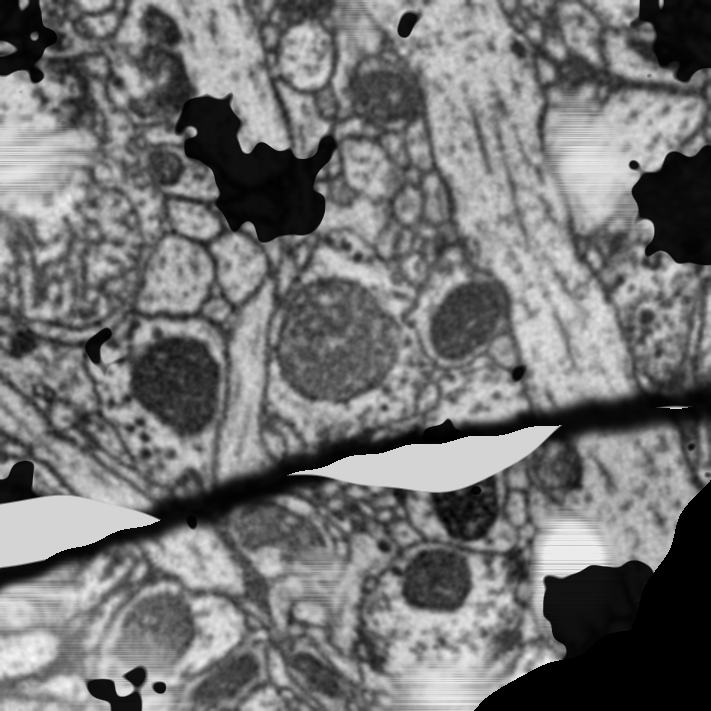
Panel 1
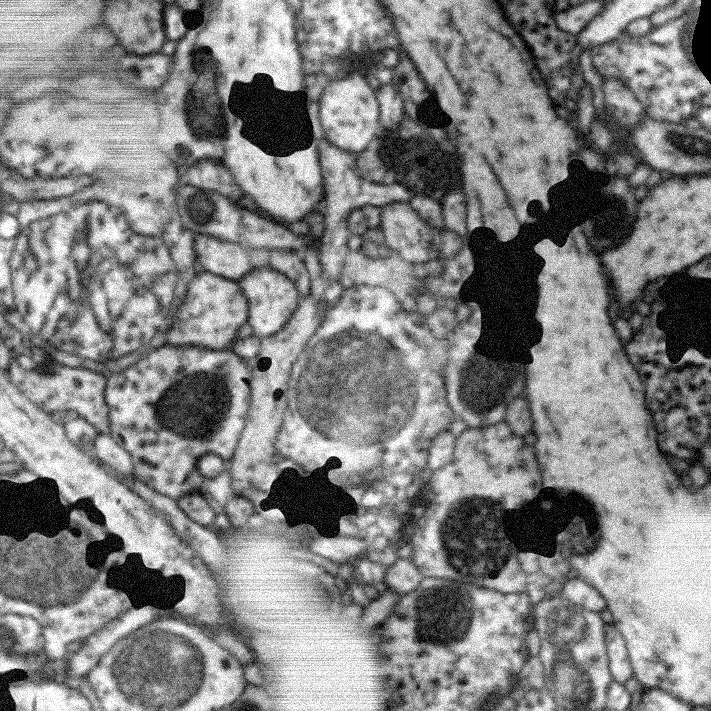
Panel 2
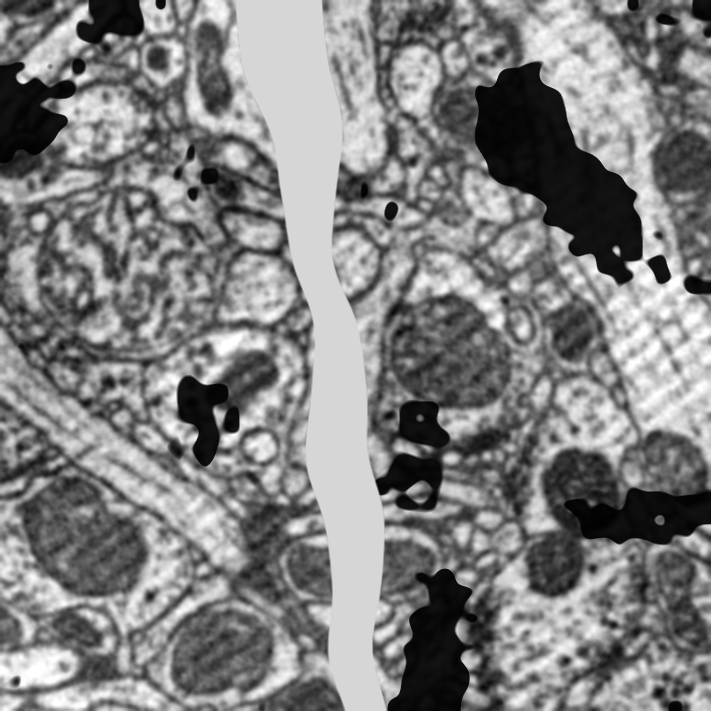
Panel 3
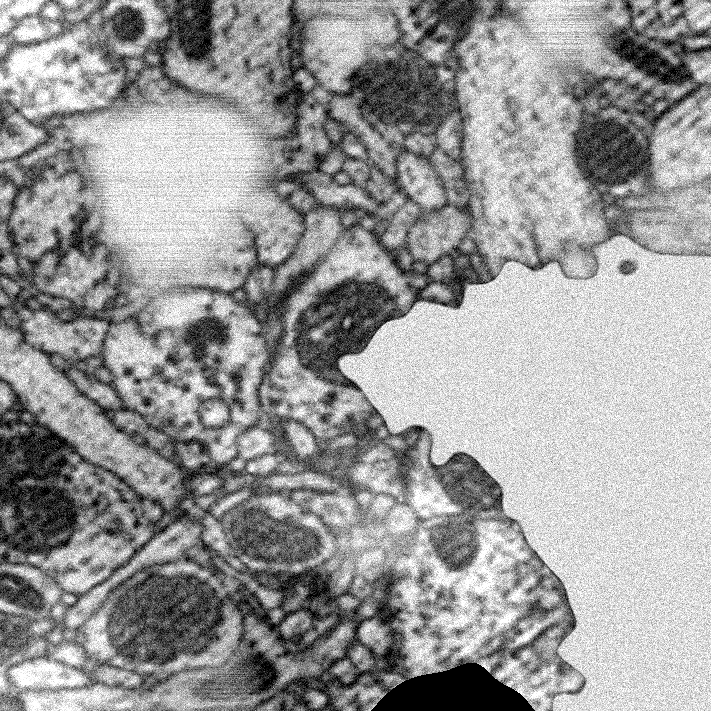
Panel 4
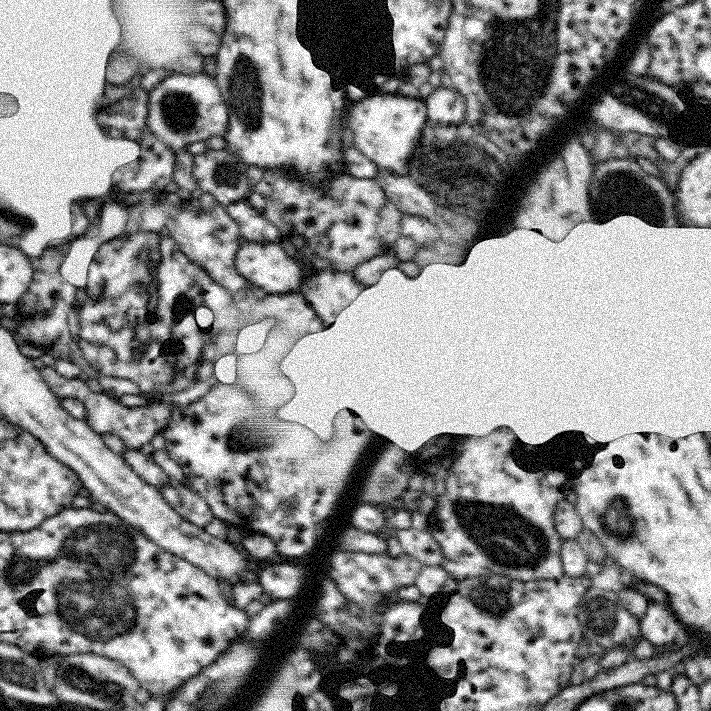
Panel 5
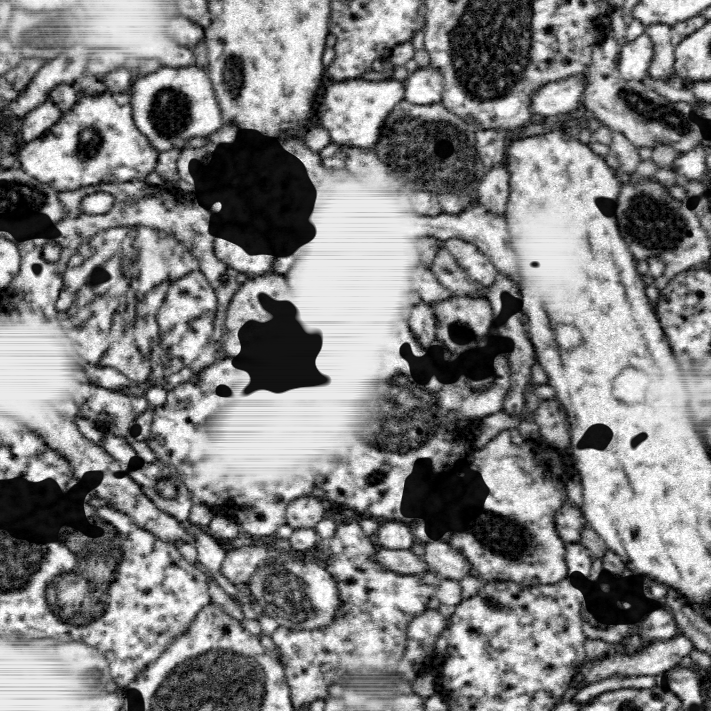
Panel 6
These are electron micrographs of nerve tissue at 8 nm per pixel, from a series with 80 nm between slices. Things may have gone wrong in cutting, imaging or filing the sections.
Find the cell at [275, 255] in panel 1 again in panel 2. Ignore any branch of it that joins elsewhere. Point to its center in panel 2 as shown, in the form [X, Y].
[291, 263]

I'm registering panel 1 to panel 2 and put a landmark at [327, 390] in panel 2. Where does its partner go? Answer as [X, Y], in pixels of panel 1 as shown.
[304, 349]

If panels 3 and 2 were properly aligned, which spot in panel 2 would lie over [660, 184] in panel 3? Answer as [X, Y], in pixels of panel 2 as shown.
[584, 236]

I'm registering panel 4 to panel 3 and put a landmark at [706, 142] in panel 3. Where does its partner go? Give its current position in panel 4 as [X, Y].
[628, 133]

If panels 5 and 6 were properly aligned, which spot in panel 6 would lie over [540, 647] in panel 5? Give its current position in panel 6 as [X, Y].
[549, 653]

